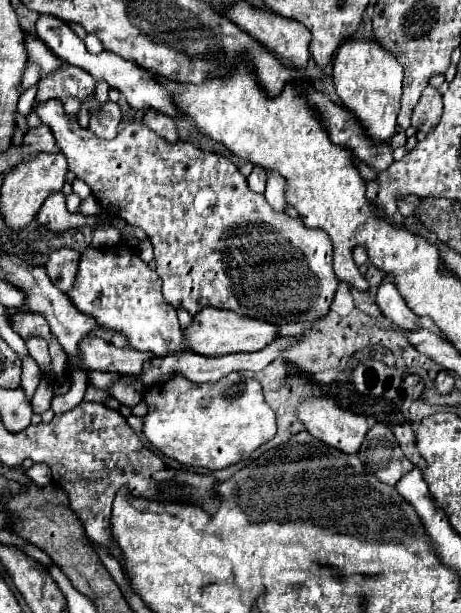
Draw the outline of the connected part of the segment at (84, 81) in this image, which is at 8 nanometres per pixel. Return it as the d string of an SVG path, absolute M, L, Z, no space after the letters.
M63 64L49 76L43 76L37 84L35 102L45 102L49 98L59 98L69 116L77 116L79 102L91 96L95 90L95 78L81 68Z

